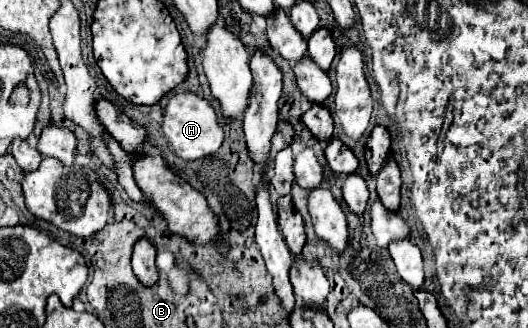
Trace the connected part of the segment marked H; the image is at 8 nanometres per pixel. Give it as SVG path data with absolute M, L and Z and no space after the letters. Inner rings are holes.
M180 92L170 98L170 102L164 110L162 132L164 132L164 138L168 140L172 152L176 156L180 156L182 160L198 160L208 154L214 154L224 140L224 132L218 126L212 104L194 92Z

